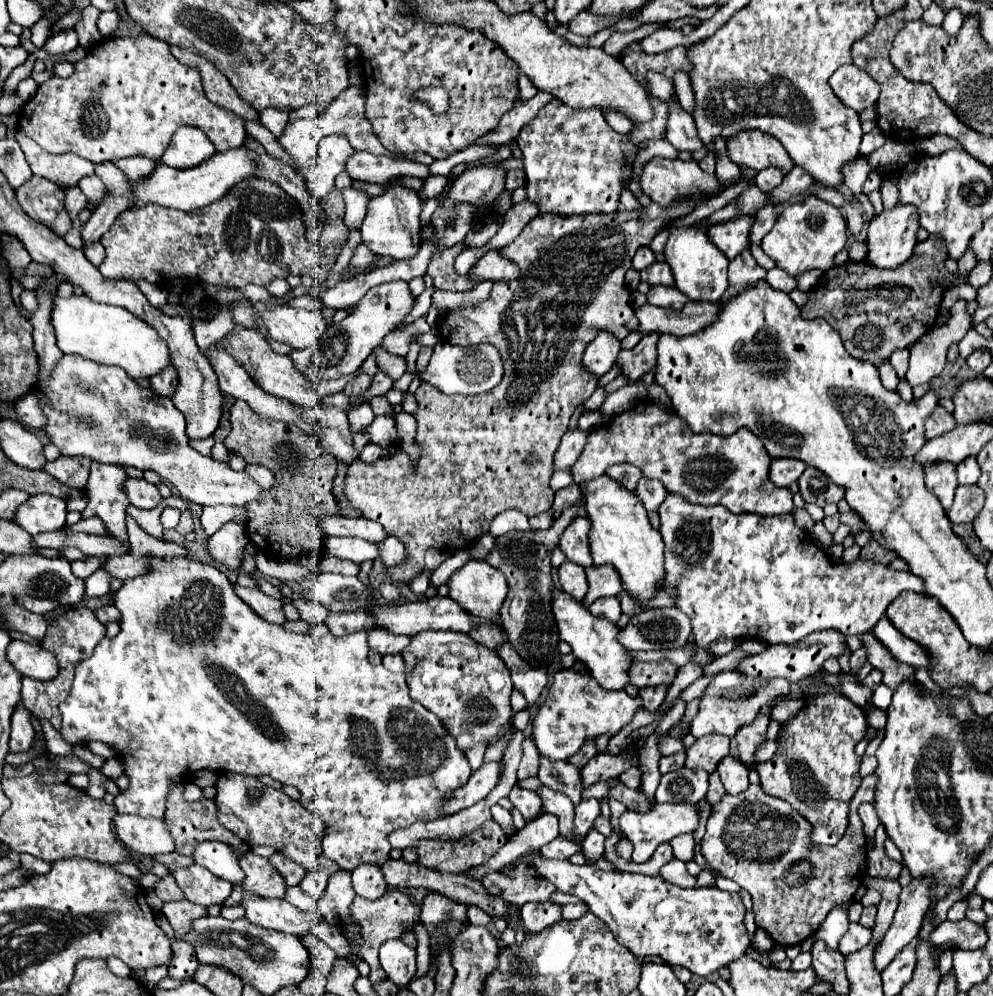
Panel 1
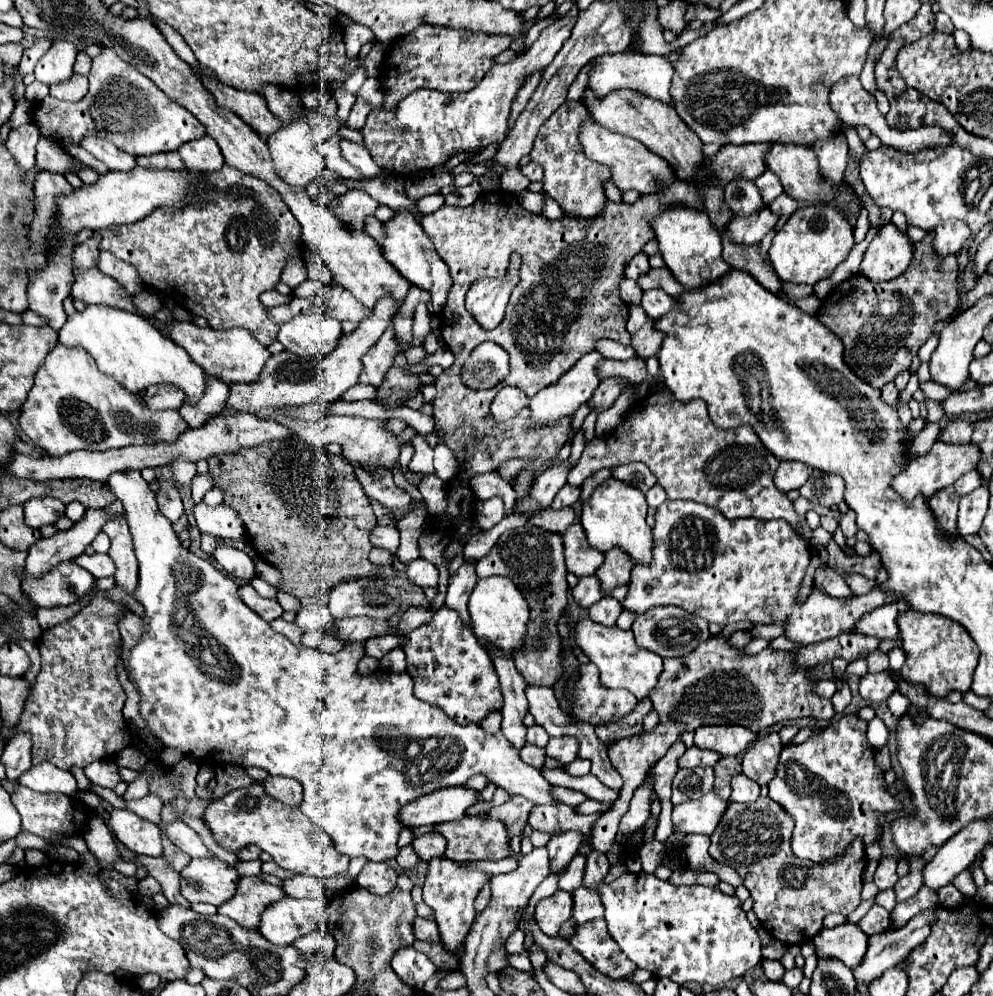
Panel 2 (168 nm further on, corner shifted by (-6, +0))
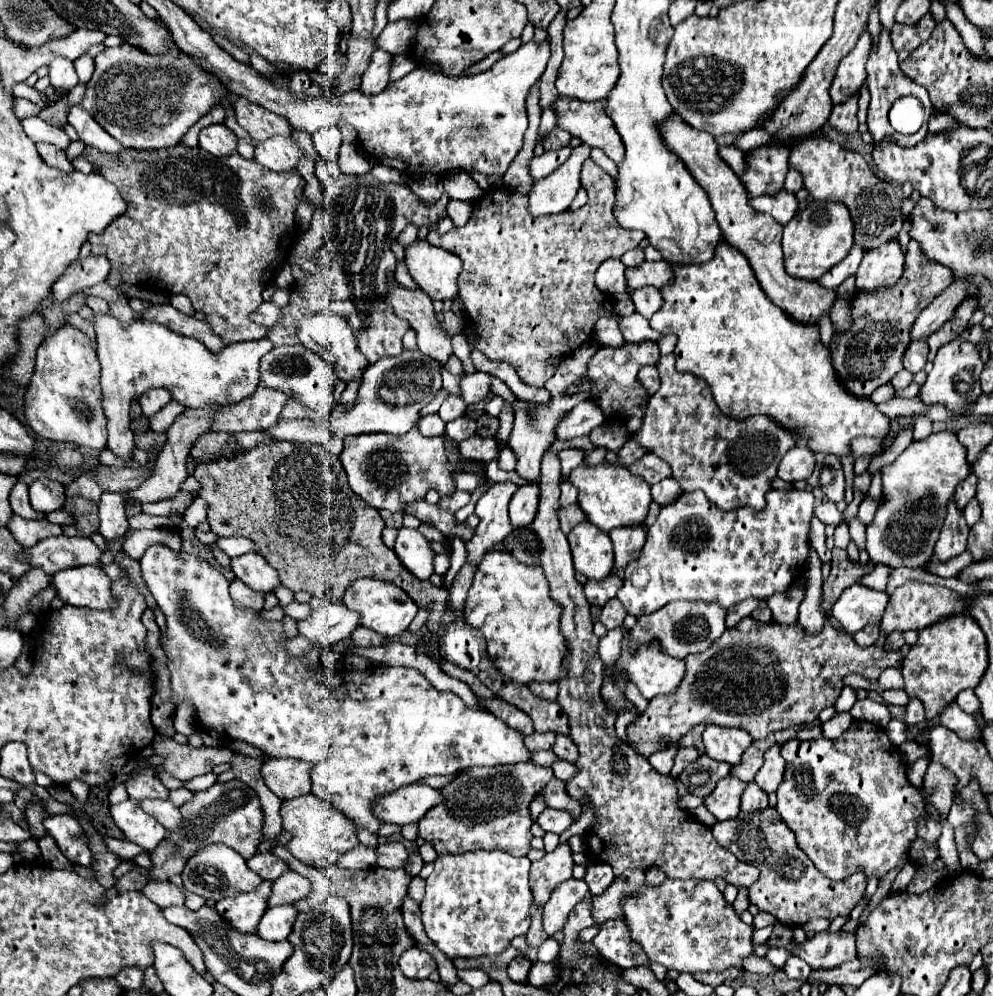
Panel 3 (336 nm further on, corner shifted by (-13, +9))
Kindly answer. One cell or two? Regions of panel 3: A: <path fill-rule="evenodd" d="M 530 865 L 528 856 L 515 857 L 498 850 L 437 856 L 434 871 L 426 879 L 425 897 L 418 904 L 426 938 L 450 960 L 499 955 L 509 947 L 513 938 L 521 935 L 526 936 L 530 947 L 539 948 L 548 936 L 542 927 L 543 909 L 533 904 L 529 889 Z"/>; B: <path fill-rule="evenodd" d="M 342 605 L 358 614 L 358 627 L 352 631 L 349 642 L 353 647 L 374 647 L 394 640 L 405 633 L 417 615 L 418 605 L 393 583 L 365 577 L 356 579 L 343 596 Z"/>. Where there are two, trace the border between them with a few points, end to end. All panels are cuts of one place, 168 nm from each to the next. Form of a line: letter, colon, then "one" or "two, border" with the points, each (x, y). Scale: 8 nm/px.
A: two, border (532, 903), (531, 920), (526, 935)
B: two, border (358, 626), (374, 630), (386, 640)

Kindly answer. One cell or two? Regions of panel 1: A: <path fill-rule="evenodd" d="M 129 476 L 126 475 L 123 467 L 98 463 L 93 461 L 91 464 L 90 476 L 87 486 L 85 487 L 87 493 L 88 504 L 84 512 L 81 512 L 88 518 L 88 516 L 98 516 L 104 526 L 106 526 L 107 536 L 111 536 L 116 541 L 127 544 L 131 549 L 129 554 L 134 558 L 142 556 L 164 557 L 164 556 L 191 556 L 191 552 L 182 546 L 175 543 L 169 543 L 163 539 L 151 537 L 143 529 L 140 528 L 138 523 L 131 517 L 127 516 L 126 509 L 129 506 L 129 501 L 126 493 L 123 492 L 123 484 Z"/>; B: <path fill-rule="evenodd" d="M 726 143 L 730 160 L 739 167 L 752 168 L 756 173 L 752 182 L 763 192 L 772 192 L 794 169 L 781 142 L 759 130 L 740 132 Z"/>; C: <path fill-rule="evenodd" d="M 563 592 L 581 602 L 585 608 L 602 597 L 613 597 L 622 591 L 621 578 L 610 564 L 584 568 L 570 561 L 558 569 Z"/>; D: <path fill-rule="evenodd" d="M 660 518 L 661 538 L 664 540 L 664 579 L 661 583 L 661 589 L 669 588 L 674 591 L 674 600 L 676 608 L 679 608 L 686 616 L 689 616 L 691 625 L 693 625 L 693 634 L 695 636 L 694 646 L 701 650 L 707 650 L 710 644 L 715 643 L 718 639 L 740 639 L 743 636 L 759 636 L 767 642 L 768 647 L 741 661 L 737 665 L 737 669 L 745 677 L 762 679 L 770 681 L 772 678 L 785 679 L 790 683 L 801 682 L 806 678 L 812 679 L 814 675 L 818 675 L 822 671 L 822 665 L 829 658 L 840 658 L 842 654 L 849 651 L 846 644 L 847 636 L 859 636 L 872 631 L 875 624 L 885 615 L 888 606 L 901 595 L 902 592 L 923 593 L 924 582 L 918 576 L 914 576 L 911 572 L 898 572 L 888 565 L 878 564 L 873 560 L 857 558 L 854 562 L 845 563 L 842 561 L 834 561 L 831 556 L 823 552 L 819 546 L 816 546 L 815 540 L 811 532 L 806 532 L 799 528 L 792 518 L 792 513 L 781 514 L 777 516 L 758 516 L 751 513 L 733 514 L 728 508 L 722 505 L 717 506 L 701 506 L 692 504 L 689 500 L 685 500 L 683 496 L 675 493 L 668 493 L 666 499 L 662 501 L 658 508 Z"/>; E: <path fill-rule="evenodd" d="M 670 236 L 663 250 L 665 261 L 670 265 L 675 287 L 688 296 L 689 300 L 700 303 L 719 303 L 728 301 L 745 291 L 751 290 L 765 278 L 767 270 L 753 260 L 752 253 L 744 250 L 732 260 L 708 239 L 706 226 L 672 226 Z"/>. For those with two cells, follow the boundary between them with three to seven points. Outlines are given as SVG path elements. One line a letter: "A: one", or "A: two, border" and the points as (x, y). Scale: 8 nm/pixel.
A: two, border (126, 515), (125, 532), (128, 539), (127, 544)
B: two, border (756, 173), (764, 167), (773, 166), (777, 167), (784, 175)
C: two, border (585, 569), (584, 573), (588, 588), (582, 602)
D: two, border (845, 637), (836, 629), (831, 628), (814, 631), (793, 643), (772, 643), (768, 645)
E: two, border (730, 260), (727, 272), (729, 282), (721, 295), (721, 300)

